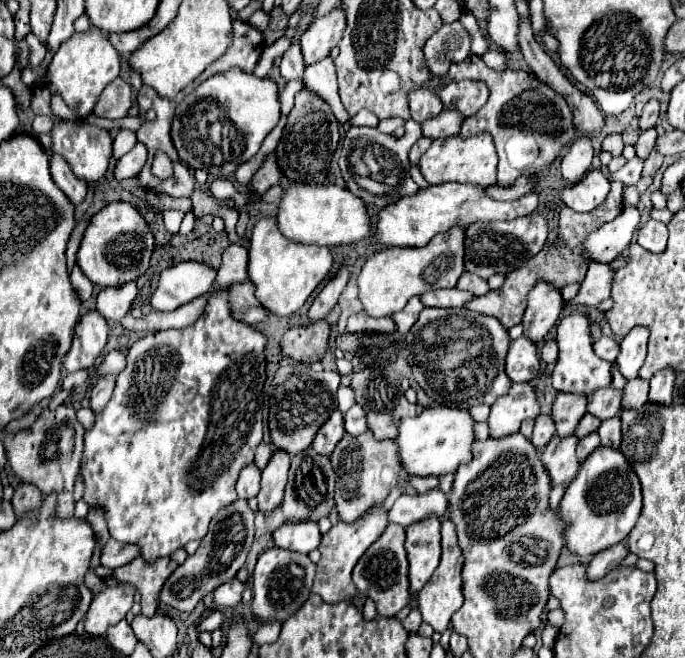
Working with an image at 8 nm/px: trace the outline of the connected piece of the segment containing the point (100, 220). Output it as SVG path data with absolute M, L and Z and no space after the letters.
M111 202L91 218L77 252L77 264L93 284L101 288L121 286L147 272L153 246L153 232L139 210L129 202Z

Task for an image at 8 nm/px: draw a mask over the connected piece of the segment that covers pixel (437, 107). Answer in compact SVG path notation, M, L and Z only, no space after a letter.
M415 90L409 98L409 106L411 106L411 118L417 124L423 124L425 120L435 118L437 114L443 112L441 100L437 100L437 96L431 94L429 90Z

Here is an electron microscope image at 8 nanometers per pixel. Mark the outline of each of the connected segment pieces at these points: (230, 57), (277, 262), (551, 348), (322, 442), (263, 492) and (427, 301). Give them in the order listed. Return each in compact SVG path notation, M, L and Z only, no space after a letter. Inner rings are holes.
M235 20L233 22L233 44L219 60L215 60L211 66L205 68L205 72L195 80L195 86L205 82L211 74L225 72L233 66L237 66L245 72L253 72L261 52L263 52L263 34L257 28L253 28L251 24Z
M263 216L251 236L249 250L249 278L257 286L259 302L277 316L289 316L297 312L319 282L329 274L333 256L327 246L307 246L285 238L273 216Z
M547 340L541 348L541 360L547 362L547 364L553 364L557 360L557 342L553 340Z
M335 410L331 414L331 418L319 428L319 432L313 440L313 450L317 450L323 456L329 456L333 452L333 448L337 446L337 442L343 438L343 434L345 434L343 414L339 410Z
M275 450L271 454L269 464L263 470L261 490L257 494L259 512L271 512L273 508L281 504L285 482L287 482L287 472L289 472L289 462L291 462L291 456L285 450Z
M449 288L449 290L431 290L421 296L421 302L425 306L437 306L437 308L463 308L473 294L463 292L459 288Z

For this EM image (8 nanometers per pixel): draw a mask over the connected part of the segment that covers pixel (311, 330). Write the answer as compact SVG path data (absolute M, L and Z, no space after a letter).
M321 320L307 326L289 328L281 340L281 350L297 362L317 362L327 352L327 344L329 324L327 320Z

